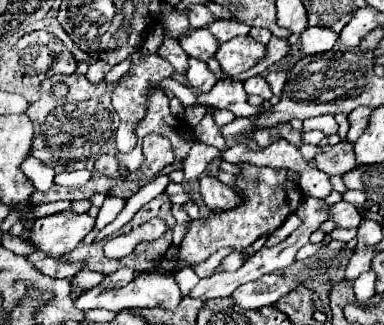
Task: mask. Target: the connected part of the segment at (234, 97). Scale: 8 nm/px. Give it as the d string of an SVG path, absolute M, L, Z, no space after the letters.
M225 79L219 80L211 92L199 94L198 100L207 106L227 108L235 116L251 116L251 114L257 114L259 110L269 111L272 107L270 101L264 101L264 104L260 106L251 106L251 104L247 104L245 96L247 94L245 94L241 82Z

